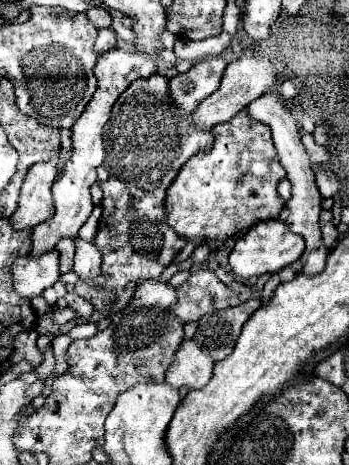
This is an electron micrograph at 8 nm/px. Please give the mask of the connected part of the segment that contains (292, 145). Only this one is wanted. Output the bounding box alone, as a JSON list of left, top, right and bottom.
[247,94,329,276]

